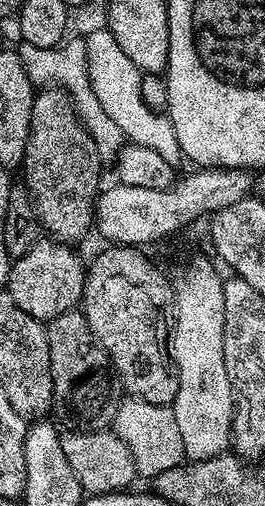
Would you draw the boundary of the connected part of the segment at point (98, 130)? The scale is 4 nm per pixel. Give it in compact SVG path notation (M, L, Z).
M86 38L70 39L57 47L38 47L20 42L17 50L21 57L21 65L25 65L25 73L29 73L29 81L37 89L58 85L63 94L70 97L71 102L75 104L79 120L85 125L89 137L93 137L93 145L97 145L99 158L104 161L115 161L119 158L119 150L125 145L123 130L121 125L117 125L117 121L113 121L113 117L109 117L109 113L105 113L105 105L101 105L95 86L91 83Z

